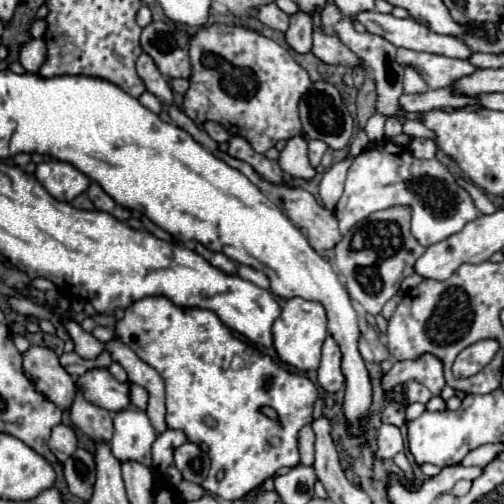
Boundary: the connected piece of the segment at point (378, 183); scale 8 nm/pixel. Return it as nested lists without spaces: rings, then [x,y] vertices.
[[[382,140],[367,146],[357,158],[353,158],[343,196],[335,208],[341,234],[347,234],[353,224],[359,222],[359,214],[373,214],[391,206],[411,208],[411,234],[425,248],[457,234],[467,222],[479,216],[471,196],[463,186],[457,184],[451,170],[437,158],[419,160],[404,146]]]

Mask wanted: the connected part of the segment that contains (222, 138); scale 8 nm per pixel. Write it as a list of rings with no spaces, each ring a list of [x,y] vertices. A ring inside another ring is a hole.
[[[207,122],[207,124],[203,124],[203,128],[205,128],[205,132],[215,140],[215,142],[229,142],[229,132],[221,126],[221,124],[215,124],[215,122]]]

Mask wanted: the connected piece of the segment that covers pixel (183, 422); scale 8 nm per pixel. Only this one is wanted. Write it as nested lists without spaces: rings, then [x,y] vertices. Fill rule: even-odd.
[[[149,296],[137,300],[131,304],[131,308],[125,308],[125,316],[115,322],[115,336],[163,378],[167,392],[167,426],[171,430],[185,432],[191,442],[203,442],[209,446],[211,472],[201,484],[203,490],[223,500],[237,500],[261,486],[267,478],[275,476],[279,468],[293,468],[299,464],[297,432],[305,424],[313,422],[313,404],[319,396],[315,384],[307,376],[283,370],[267,354],[261,354],[235,338],[233,332],[215,316],[215,312],[201,308],[179,308],[163,296]],[[267,380],[271,382],[269,388],[265,388]],[[263,406],[271,406],[277,412],[277,420],[267,418],[261,412]],[[219,470],[223,470],[221,480],[215,478]]]

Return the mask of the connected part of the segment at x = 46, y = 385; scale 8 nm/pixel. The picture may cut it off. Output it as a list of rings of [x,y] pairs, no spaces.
[[[31,346],[23,352],[23,370],[29,380],[43,392],[49,400],[53,400],[59,408],[69,408],[75,398],[75,380],[65,372],[59,364],[59,356],[51,348]]]

